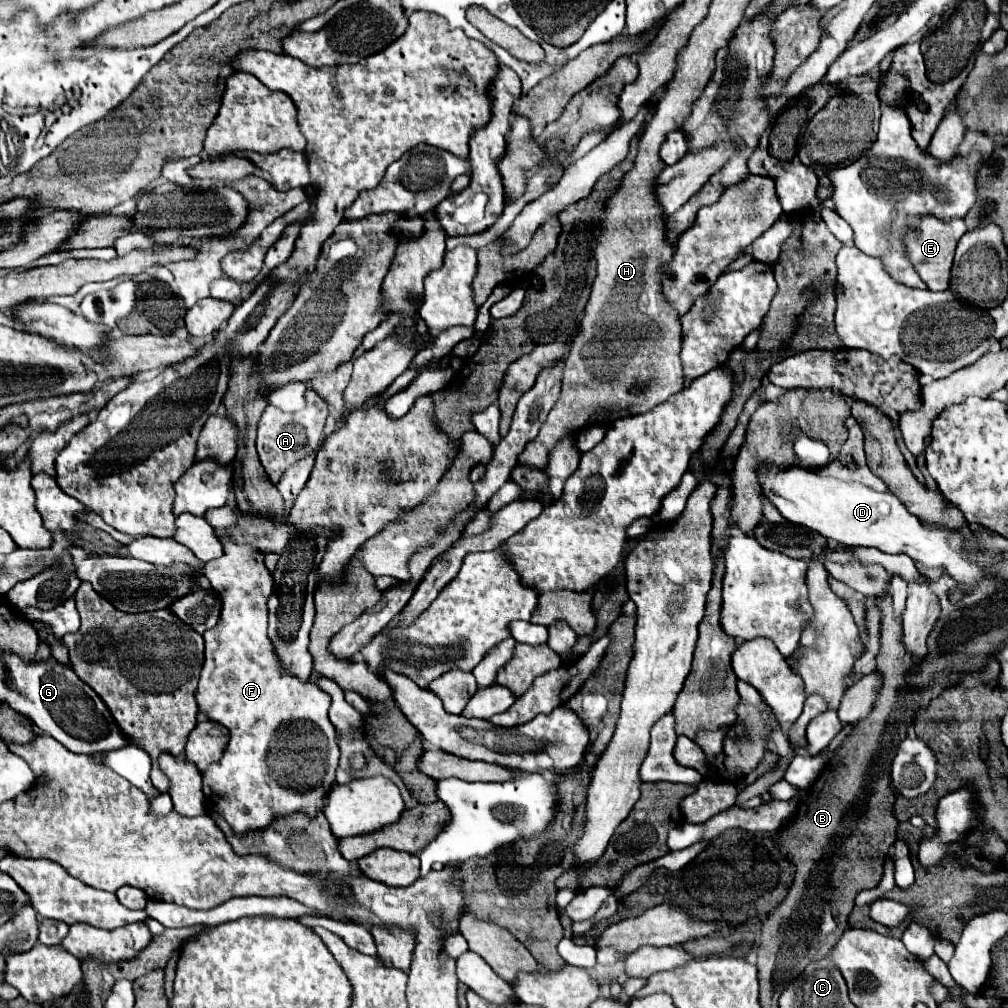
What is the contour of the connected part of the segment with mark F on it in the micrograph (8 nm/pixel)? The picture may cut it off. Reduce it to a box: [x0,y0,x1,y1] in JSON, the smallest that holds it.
[196,505,338,833]

